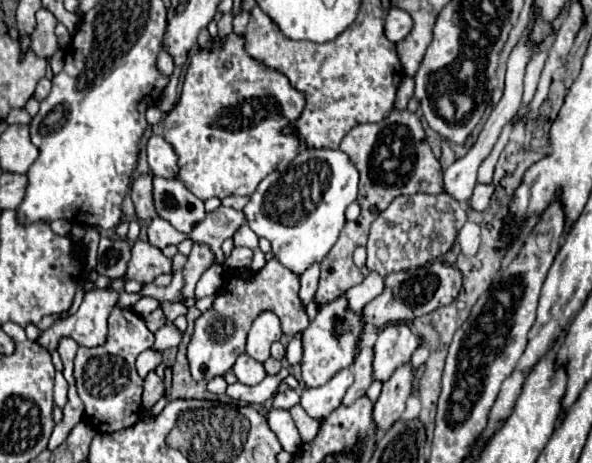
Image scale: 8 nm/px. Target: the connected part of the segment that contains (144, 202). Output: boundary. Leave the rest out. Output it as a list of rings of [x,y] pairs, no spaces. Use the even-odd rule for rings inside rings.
[[[141,174],[133,180],[131,198],[139,218],[155,218],[157,210],[153,204],[153,174]]]

